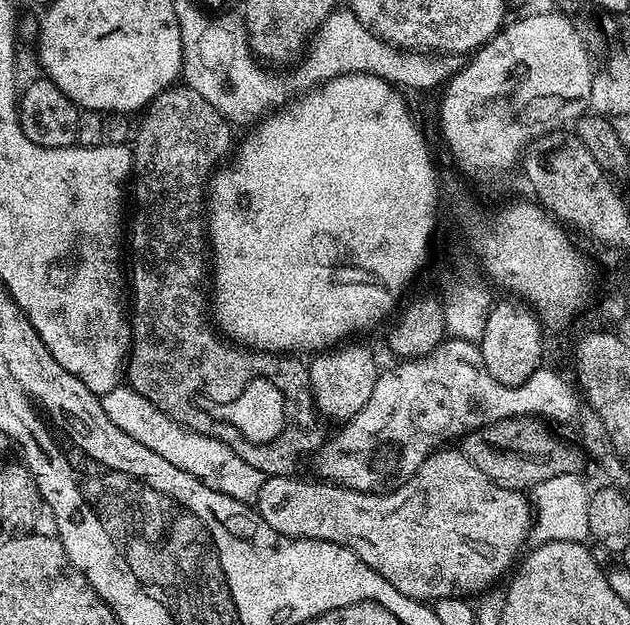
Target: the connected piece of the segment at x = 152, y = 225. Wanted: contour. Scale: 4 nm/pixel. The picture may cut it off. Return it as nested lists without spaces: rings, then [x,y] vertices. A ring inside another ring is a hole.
[[[175,84],[170,87],[170,89],[165,90],[164,92],[160,92],[150,101],[150,105],[146,107],[144,111],[144,117],[146,119],[142,122],[142,127],[138,130],[138,135],[135,136],[134,142],[132,141],[132,149],[134,151],[134,168],[132,171],[132,186],[134,182],[134,215],[129,215],[128,218],[128,238],[130,234],[130,266],[128,262],[128,286],[134,289],[134,310],[132,306],[132,313],[129,315],[128,321],[130,324],[130,352],[124,363],[124,382],[125,385],[130,386],[136,392],[140,394],[140,396],[144,396],[144,400],[148,400],[152,403],[156,408],[160,408],[160,412],[164,412],[168,415],[172,420],[176,420],[179,422],[181,426],[186,426],[190,430],[195,430],[196,432],[200,432],[204,436],[212,436],[216,440],[220,440],[224,444],[228,444],[228,448],[232,448],[232,452],[236,452],[236,456],[240,456],[240,460],[248,460],[248,464],[252,464],[252,468],[260,468],[260,472],[267,476],[273,476],[276,478],[284,478],[287,476],[294,476],[299,473],[298,465],[302,462],[302,454],[310,454],[313,455],[315,451],[322,446],[324,442],[324,435],[322,436],[322,430],[318,427],[318,416],[320,417],[319,411],[316,409],[315,400],[314,400],[314,391],[310,387],[310,372],[305,361],[301,362],[298,358],[293,358],[295,355],[290,352],[271,352],[268,349],[259,349],[259,348],[251,348],[246,344],[239,344],[234,340],[227,340],[225,342],[224,339],[221,338],[220,335],[214,331],[214,326],[212,323],[206,319],[206,294],[202,291],[202,285],[206,282],[206,248],[208,252],[208,238],[204,233],[202,235],[202,216],[204,220],[204,214],[198,211],[198,190],[207,189],[208,180],[206,184],[206,177],[211,177],[212,171],[210,172],[210,165],[213,164],[214,158],[222,158],[226,153],[230,150],[230,130],[232,130],[231,123],[227,122],[225,116],[223,116],[220,112],[216,112],[216,108],[212,108],[212,104],[208,104],[208,100],[204,100],[204,96],[200,96],[200,92],[196,92],[195,90],[191,90],[189,86],[185,84]],[[270,418],[274,418],[274,422],[278,426],[282,426],[278,430],[278,435],[275,436],[274,439],[270,442]]]

